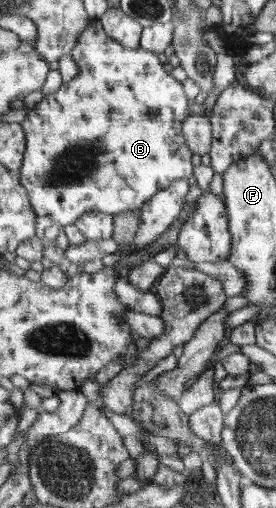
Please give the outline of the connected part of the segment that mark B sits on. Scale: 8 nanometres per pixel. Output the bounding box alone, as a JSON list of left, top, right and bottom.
[19,19,194,227]

